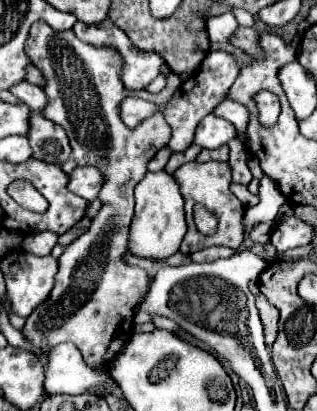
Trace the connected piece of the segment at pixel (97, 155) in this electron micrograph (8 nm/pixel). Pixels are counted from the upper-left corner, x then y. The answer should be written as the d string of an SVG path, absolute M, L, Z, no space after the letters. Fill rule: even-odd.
M43 20L31 26L25 50L31 64L37 66L45 78L43 92L47 92L47 108L43 108L41 114L63 126L77 166L95 166L103 172L105 180L99 192L101 210L91 220L91 226L59 256L55 288L27 318L23 334L37 348L73 342L89 366L107 368L121 352L127 336L131 336L135 306L149 292L147 272L125 262L125 254L129 254L127 236L135 208L133 190L145 176L149 160L171 138L171 128L161 112L143 120L135 130L129 130L119 118L119 104L125 96L163 104L163 100L167 100L167 96L171 96L181 84L181 78L173 72L167 74L167 84L159 94L151 94L147 90L131 92L123 88L123 82L119 80L123 58L115 48L83 44L73 30L55 32Z

